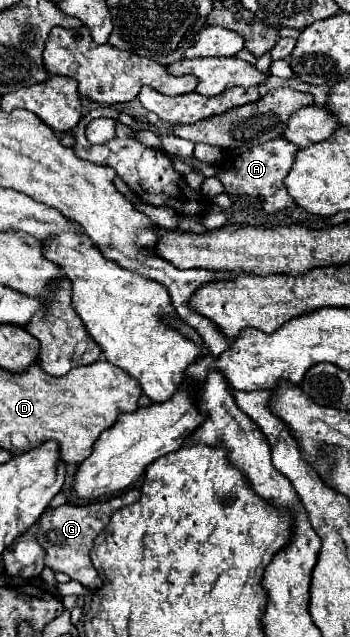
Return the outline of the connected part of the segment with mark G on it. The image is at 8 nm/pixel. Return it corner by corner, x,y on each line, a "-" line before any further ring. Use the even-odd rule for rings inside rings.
130,488
126,492
122,492
120,496
114,496
110,500
100,500
100,502
92,502
92,504
62,504
58,508
48,508
40,520
38,520
38,542
42,544
42,548
46,550
46,566
54,572
64,572
68,574
72,580
78,580
82,586
94,590
100,588
102,580
96,572
96,568
92,566
90,560
90,548
94,544
94,538
106,528
112,512
116,512
122,506
130,506
134,502
138,502
140,498
140,490
138,488

